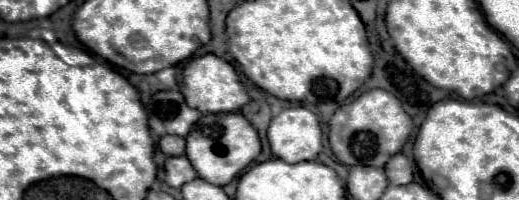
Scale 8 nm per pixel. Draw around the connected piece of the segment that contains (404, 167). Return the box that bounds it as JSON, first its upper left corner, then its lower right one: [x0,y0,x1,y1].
[385,154,413,184]

